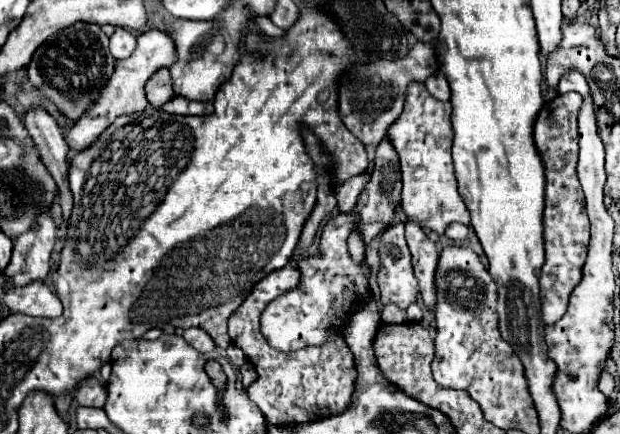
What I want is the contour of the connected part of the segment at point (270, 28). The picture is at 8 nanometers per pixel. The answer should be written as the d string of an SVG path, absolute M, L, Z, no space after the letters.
M267 17L255 19L255 21L257 21L257 27L259 27L265 35L269 35L269 37L283 37L283 35L285 35L285 31L283 31L283 29L277 29L277 27L271 23L271 19L267 19Z

